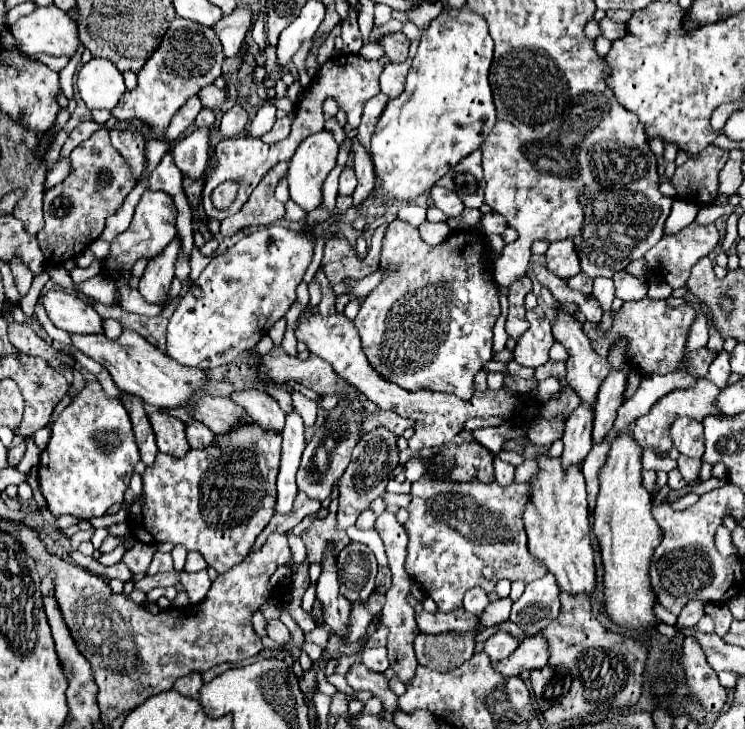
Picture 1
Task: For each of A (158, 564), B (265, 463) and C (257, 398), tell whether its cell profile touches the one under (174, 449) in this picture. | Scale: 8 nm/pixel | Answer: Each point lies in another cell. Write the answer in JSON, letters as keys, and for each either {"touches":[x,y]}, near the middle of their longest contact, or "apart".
{"A":"apart","B":{"touches":[174,455]},"C":"apart"}

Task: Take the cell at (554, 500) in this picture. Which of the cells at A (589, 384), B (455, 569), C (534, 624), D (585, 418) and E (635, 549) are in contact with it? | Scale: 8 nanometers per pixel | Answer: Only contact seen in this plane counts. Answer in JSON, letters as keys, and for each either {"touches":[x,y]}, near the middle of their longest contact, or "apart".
{"A":"apart","B":{"touches":[526,533]},"C":{"touches":[556,580]},"D":{"touches":[566,468]},"E":{"touches":[591,521]}}

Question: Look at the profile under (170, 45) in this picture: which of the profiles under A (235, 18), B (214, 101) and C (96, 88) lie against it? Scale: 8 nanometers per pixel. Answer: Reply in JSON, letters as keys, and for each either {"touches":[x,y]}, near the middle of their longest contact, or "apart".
{"A":{"touches":[219,42]},"B":{"touches":[204,88]},"C":{"touches":[120,100]}}

